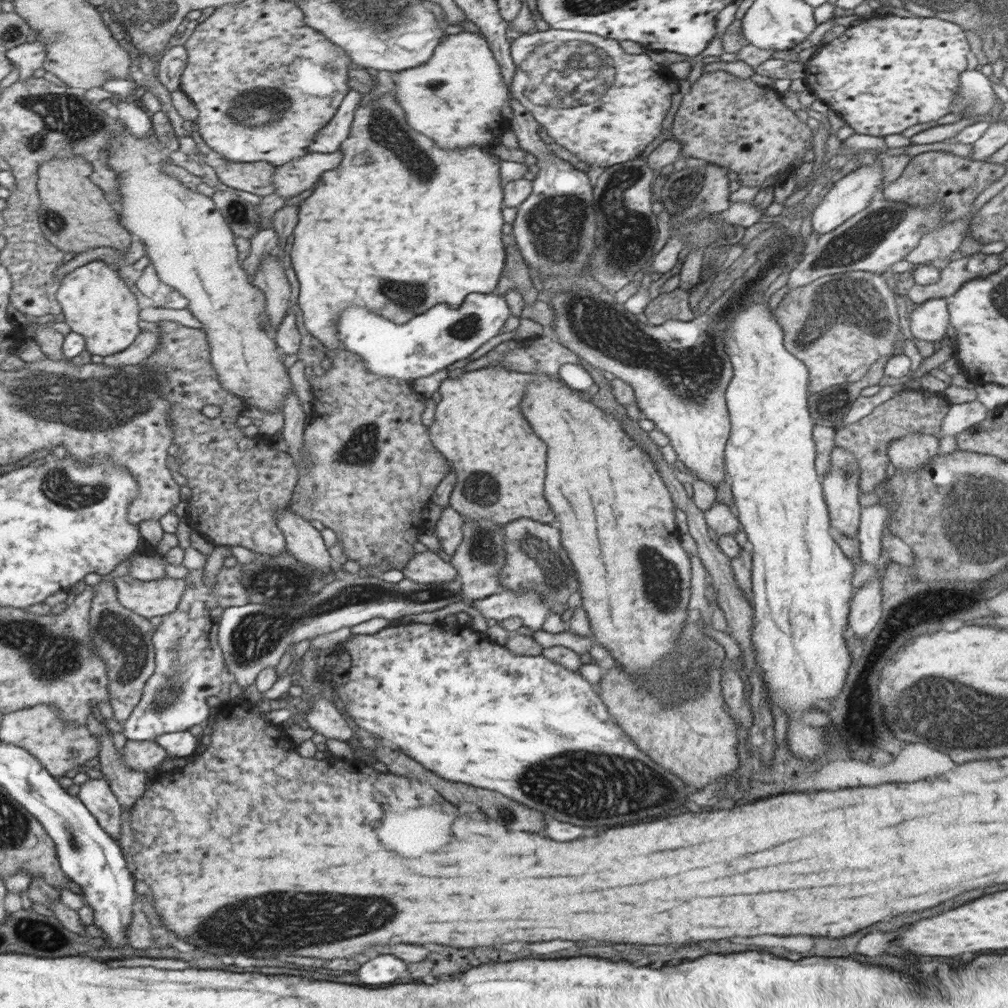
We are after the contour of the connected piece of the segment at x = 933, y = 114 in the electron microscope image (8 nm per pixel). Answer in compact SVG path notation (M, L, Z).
M871 15L864 18L862 23L850 26L844 34L833 39L829 44L822 45L808 59L806 66L807 76L803 78L808 88L814 93L818 100L825 102L830 109L833 109L844 118L846 124L852 127L857 134L866 134L869 136L886 137L894 134L901 134L906 128L914 126L914 124L922 124L922 122L932 122L938 120L942 116L950 113L950 104L954 102L954 96L958 96L960 90L960 74L966 70L969 54L972 46L967 39L967 33L962 27L950 21L942 20L940 17L900 17L897 15Z

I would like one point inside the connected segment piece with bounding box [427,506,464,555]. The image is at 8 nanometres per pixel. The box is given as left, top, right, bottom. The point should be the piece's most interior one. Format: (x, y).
(448, 528)

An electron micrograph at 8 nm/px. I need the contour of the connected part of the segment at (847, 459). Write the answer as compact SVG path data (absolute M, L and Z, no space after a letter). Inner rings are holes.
M842 446L832 448L831 468L822 479L823 497L825 498L830 524L844 536L855 538L860 524L860 511L862 506L859 503L860 496L860 470L853 454L844 450Z

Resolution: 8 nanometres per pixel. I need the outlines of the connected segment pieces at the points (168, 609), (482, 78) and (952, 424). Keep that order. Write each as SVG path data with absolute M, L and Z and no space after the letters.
M120 575L113 583L117 585L121 604L147 619L176 611L187 586L185 579L168 576L140 581L129 575Z
M472 30L448 35L435 48L422 66L411 72L396 72L394 79L394 97L402 107L408 125L414 130L426 134L442 148L470 147L480 145L490 147L500 141L505 132L510 131L513 121L512 106L510 106L510 92L506 82L502 80L500 64L496 62L488 41Z
M977 399L973 402L950 404L950 411L946 413L941 429L934 434L940 441L944 436L954 436L964 430L981 423L986 419L988 408Z

